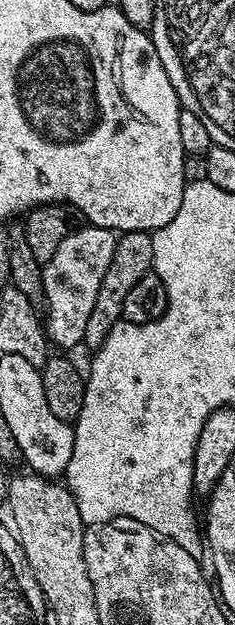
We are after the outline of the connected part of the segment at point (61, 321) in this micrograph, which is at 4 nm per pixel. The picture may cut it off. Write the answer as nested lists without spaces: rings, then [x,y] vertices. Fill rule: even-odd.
[[[89,223],[83,226],[83,229],[82,226],[75,228],[68,239],[56,247],[56,255],[52,255],[52,259],[42,265],[42,290],[46,292],[45,302],[50,305],[48,337],[55,346],[66,349],[83,344],[86,324],[92,316],[92,307],[96,307],[100,283],[104,283],[104,275],[108,272],[118,246],[115,230]]]

